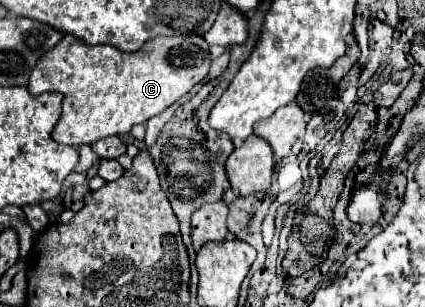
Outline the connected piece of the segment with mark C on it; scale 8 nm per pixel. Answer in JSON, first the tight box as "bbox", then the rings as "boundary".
{"bbox":[28,35,210,145],"boundary":[[[64,35],[62,41],[44,53],[34,67],[34,73],[28,81],[30,95],[40,95],[44,91],[58,91],[64,95],[64,109],[58,125],[52,131],[52,139],[62,145],[90,145],[98,139],[110,135],[126,135],[132,125],[146,123],[150,117],[162,113],[168,105],[178,101],[188,93],[196,83],[208,75],[210,51],[208,43],[200,35],[172,35],[172,37],[154,37],[134,53],[122,53],[112,45],[86,45],[74,35]]]}

